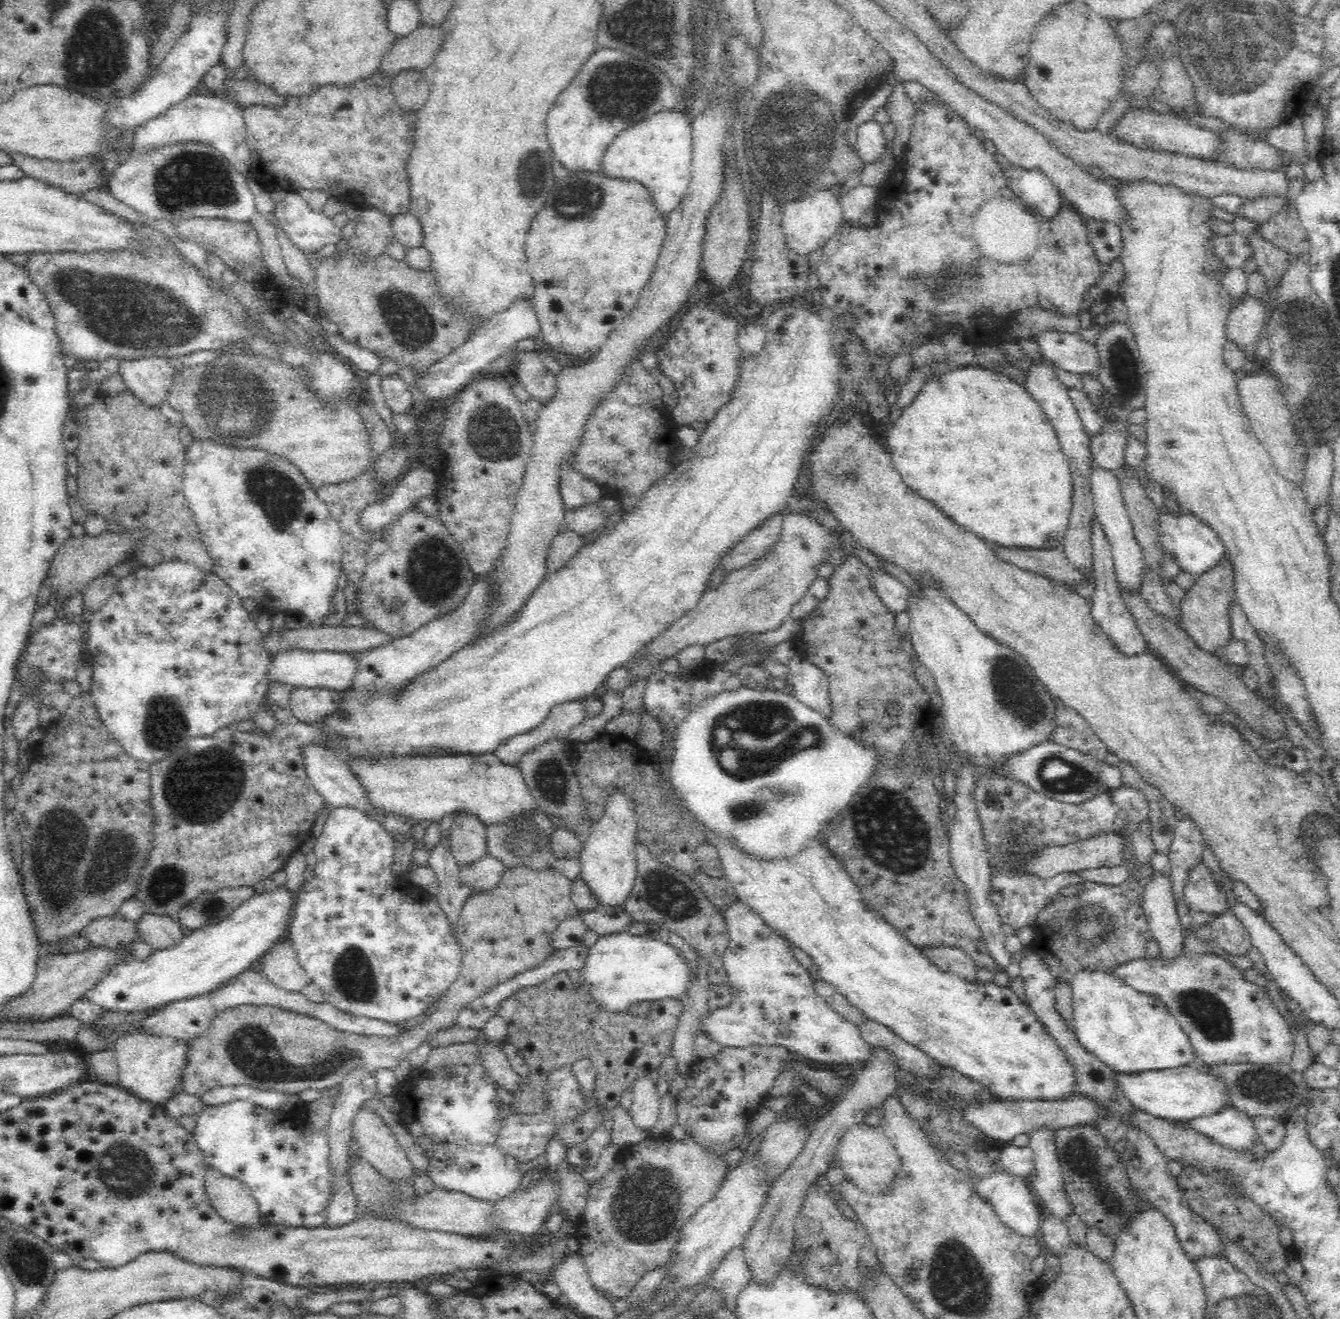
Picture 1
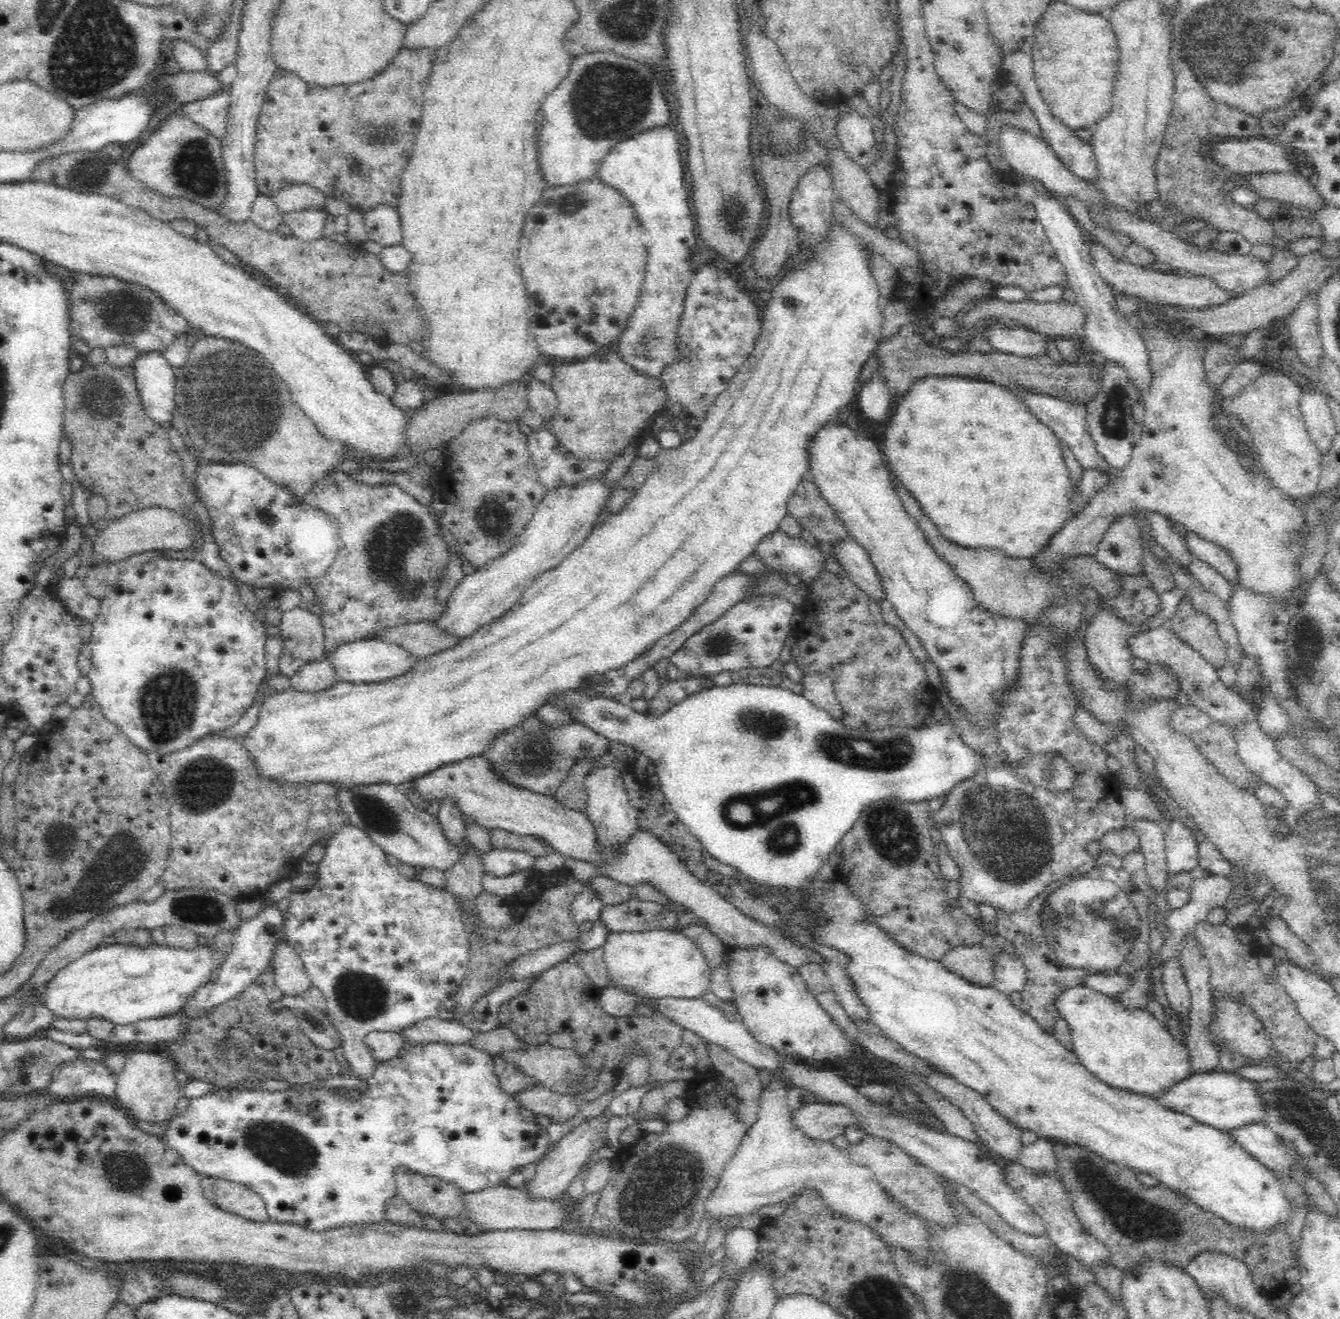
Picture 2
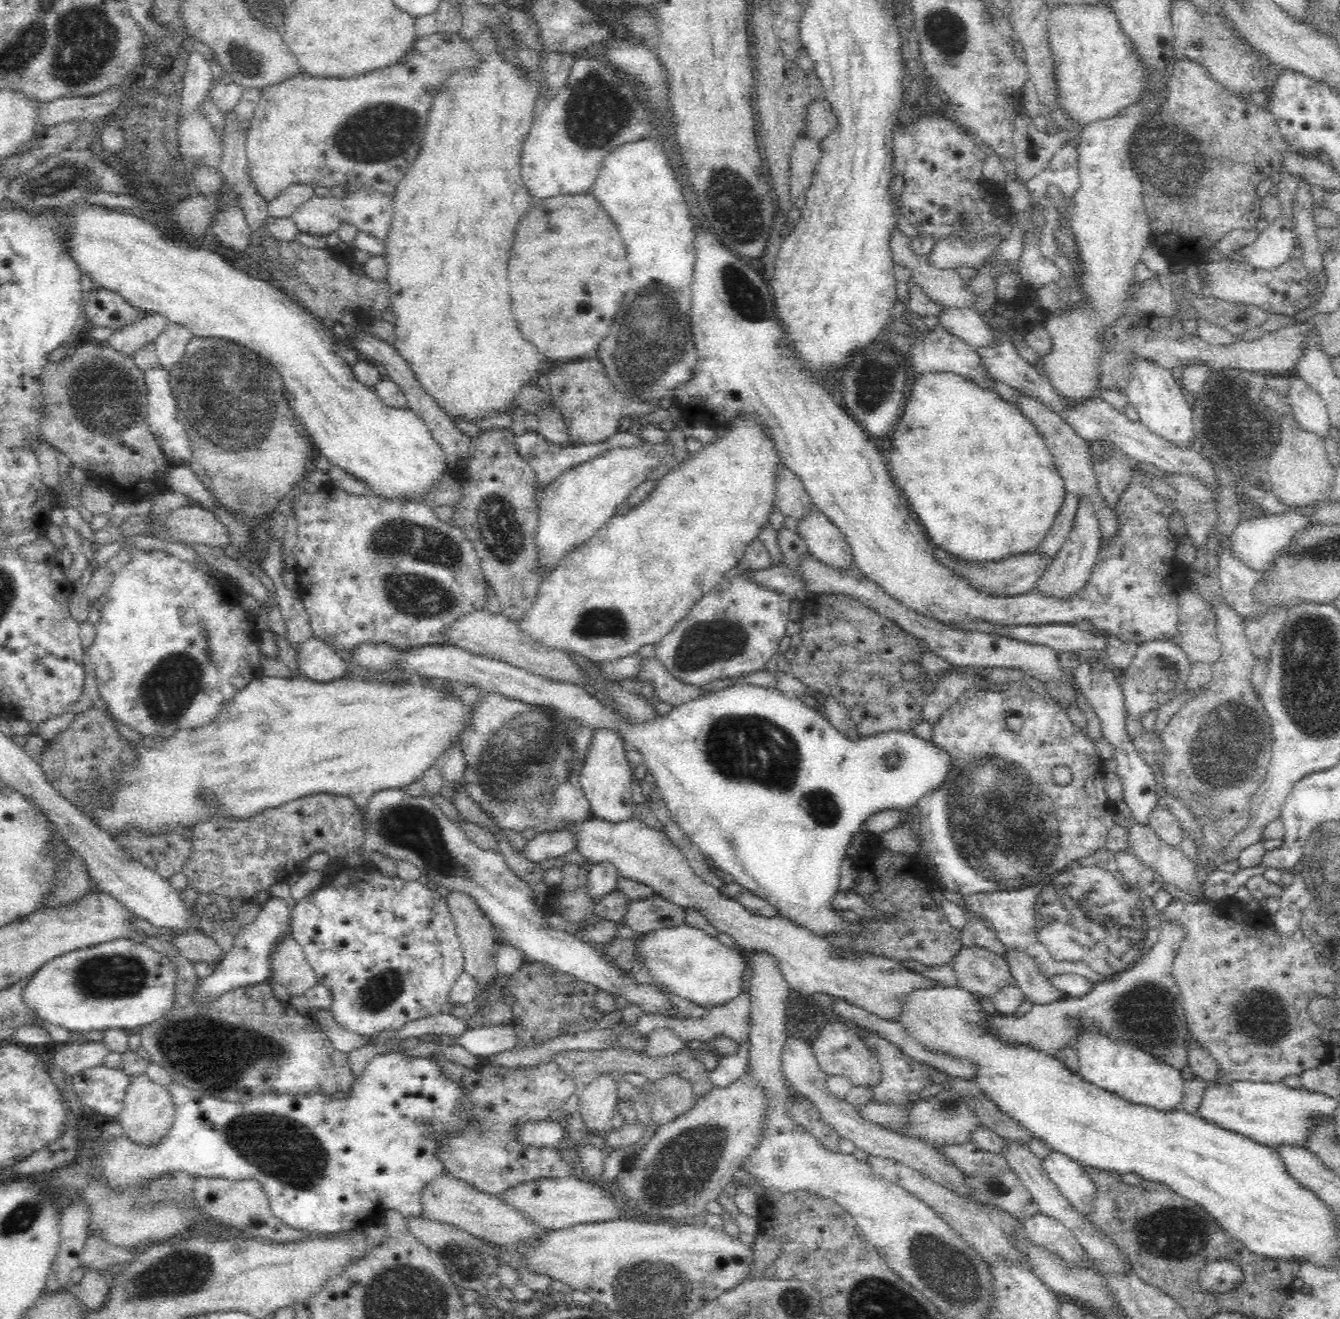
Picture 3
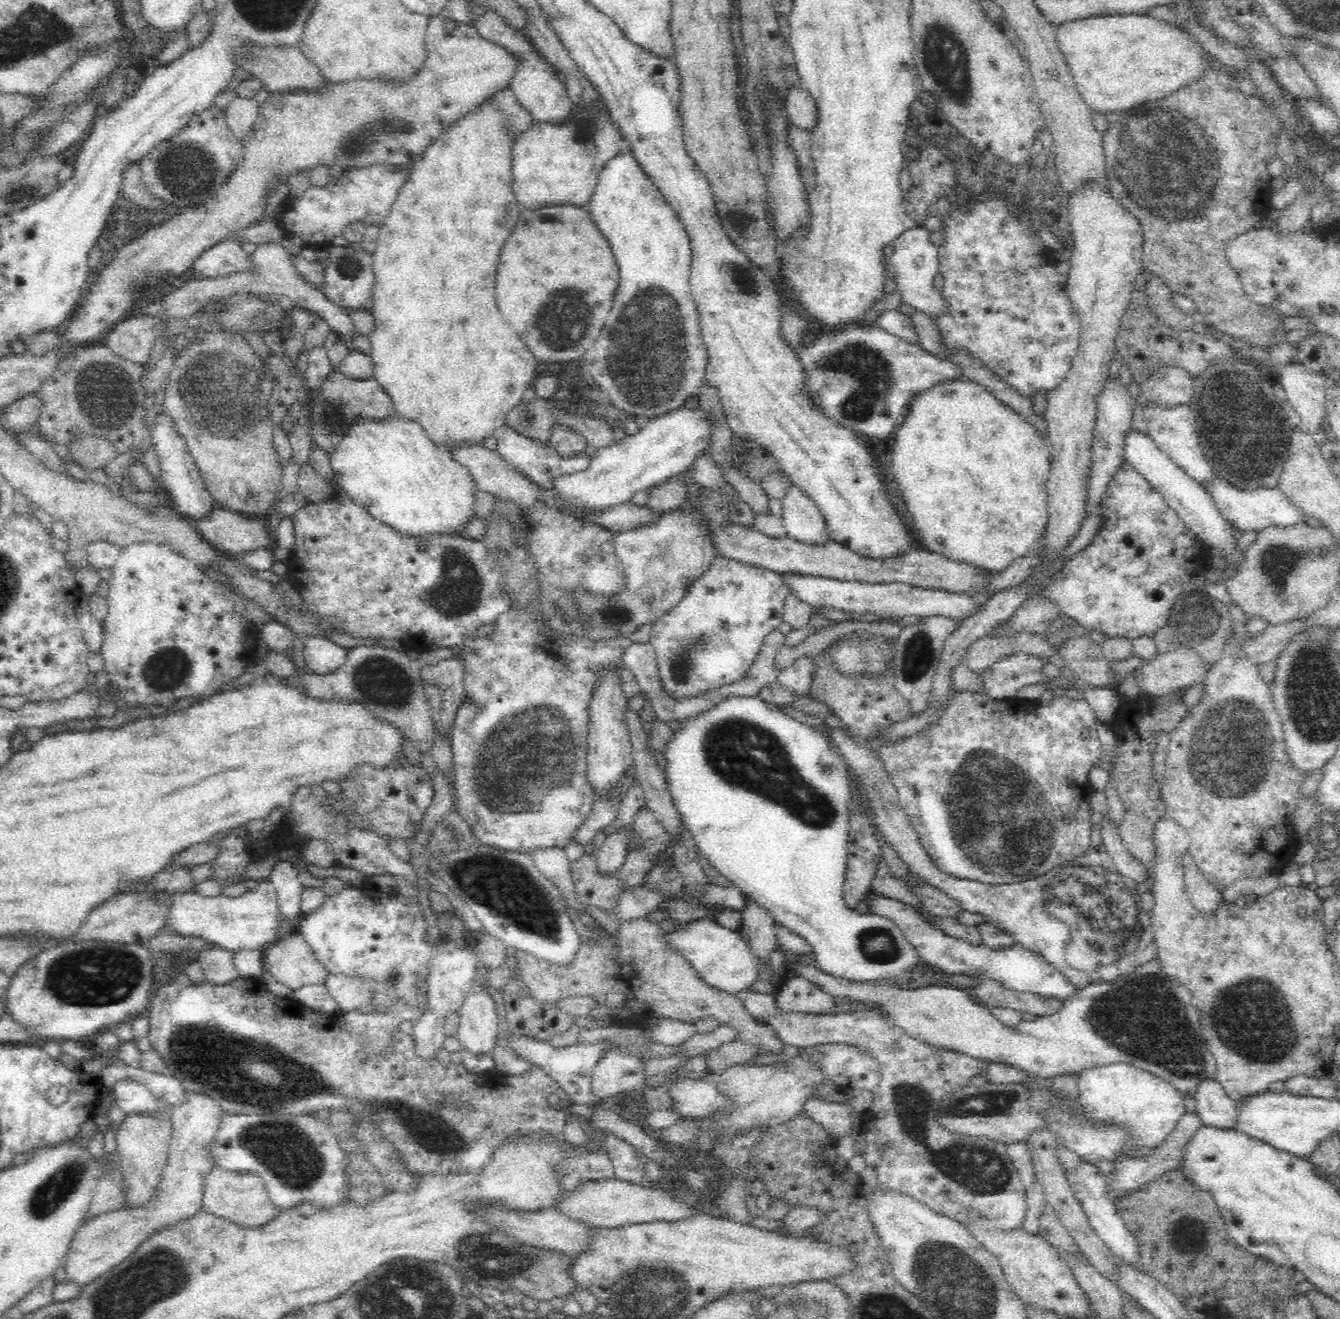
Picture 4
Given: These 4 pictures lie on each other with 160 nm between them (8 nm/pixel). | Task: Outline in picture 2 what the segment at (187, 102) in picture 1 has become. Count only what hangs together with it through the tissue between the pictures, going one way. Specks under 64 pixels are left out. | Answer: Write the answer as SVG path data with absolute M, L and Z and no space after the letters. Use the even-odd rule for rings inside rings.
M218 87L211 95L184 103L184 107L198 123L220 138L225 131L231 96L229 89Z

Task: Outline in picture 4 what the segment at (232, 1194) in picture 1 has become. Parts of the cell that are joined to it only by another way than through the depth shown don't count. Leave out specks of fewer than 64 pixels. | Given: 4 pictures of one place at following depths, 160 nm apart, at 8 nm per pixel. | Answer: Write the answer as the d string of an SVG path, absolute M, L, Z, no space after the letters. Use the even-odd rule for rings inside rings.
M214 1166L204 1177L202 1206L216 1216L238 1224L254 1226L270 1220L278 1210L267 1194L264 1179L252 1171L230 1171Z

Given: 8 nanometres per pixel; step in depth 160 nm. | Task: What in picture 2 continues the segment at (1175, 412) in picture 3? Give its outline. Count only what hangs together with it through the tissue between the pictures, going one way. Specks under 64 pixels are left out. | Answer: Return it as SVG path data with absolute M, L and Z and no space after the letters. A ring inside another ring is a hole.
M1037 195L1033 203L1038 206L1039 219L1042 219L1044 231L1052 244L1055 257L1065 269L1068 286L1072 288L1078 302L1082 303L1089 313L1089 322L1086 332L1084 332L1085 338L1098 349L1104 358L1126 372L1126 378L1135 390L1137 401L1143 405L1146 394L1152 388L1154 373L1152 365L1150 365L1150 351L1148 351L1142 335L1131 328L1126 319L1112 313L1112 309L1110 309L1113 299L1111 298L1112 287L1107 284L1092 263L1085 233L1082 227L1078 226L1062 199L1042 198Z

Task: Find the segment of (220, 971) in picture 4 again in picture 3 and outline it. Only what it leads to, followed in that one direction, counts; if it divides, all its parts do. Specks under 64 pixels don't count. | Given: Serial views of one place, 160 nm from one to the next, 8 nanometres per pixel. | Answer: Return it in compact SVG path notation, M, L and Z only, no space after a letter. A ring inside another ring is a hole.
M189 933L177 937L172 943L180 951L180 954L183 954L193 963L198 961L204 962L208 966L214 966L213 972L220 968L220 962L224 956L224 947L218 944L214 937L208 938L202 933Z

